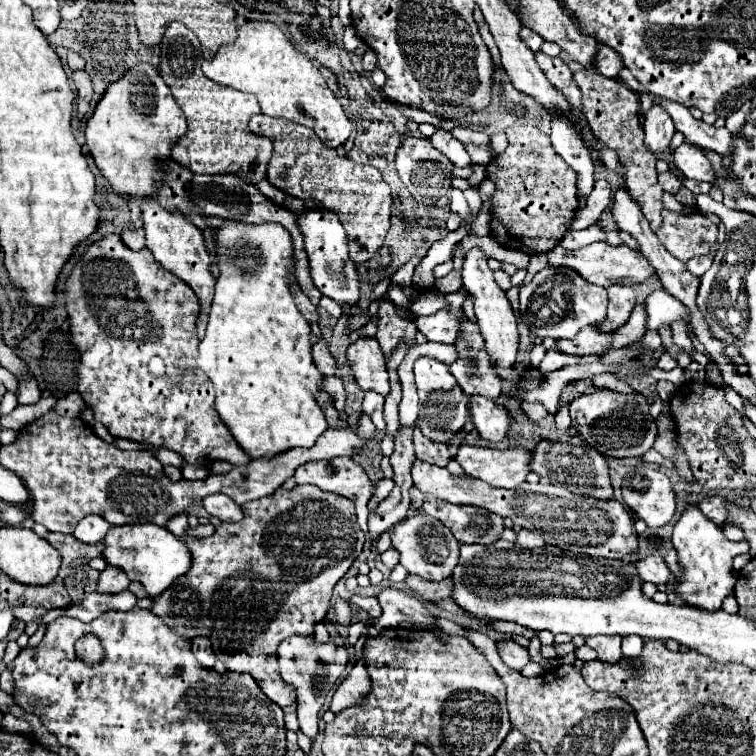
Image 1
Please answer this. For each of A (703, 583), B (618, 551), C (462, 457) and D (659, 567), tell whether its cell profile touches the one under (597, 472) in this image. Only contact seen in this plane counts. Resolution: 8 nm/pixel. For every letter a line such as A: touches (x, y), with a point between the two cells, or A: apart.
A: apart
B: touches (595, 498)
C: touches (529, 460)
D: apart

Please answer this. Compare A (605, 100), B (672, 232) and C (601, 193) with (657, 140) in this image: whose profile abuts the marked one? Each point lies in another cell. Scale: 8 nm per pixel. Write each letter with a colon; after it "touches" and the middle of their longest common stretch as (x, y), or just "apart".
A: touches (643, 140)
B: apart
C: apart

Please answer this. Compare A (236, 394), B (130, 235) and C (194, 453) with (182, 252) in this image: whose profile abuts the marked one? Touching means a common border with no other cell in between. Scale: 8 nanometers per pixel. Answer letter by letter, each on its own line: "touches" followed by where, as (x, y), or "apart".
A: touches (213, 297)
B: touches (145, 237)
C: touches (176, 276)

